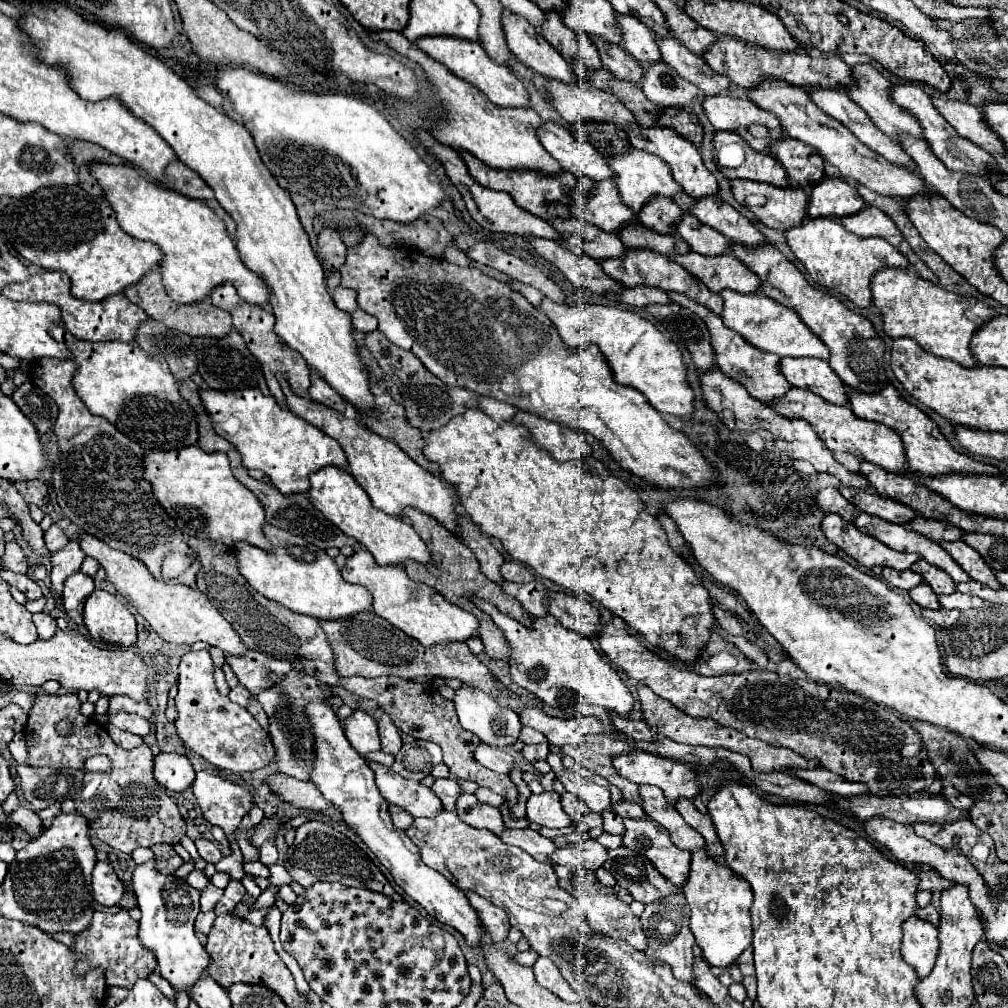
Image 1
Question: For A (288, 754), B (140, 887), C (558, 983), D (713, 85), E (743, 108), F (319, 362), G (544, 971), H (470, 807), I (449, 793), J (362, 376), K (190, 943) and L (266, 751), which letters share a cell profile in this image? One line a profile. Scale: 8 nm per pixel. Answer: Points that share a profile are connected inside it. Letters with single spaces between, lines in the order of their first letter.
A
B K
C G
D
E
F J
H
I
L

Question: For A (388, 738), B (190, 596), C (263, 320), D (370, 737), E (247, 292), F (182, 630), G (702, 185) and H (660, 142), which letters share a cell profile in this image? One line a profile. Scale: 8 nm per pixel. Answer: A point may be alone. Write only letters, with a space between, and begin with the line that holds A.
A
B F
C
D
E
G H

